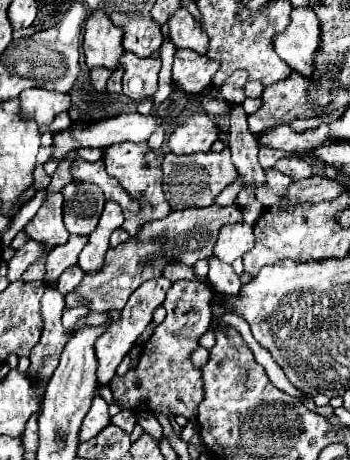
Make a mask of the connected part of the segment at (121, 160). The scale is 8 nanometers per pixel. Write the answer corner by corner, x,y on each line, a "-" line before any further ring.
126,142
126,144
122,144
122,146
110,146
110,148
106,148
104,154
102,154
106,172
108,172
110,176
114,176
114,178
122,184
122,188
124,188
130,196
138,198
138,202
144,206
142,212
130,214
130,218
126,218
124,224
122,224
122,228
124,228
132,238
136,238
136,234
142,230
142,226
144,226
146,222
154,222
154,220
166,218
166,216
172,212
170,204
168,204
166,198
164,198
164,190
162,190
162,168
160,168
162,158
164,158
164,154
152,154
152,148
150,148
148,144
130,144
130,142

